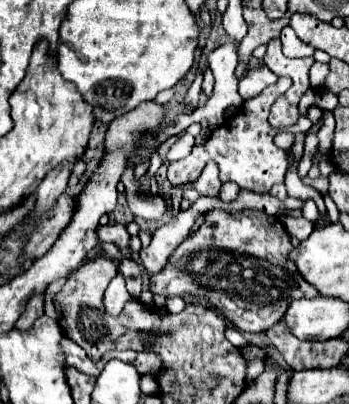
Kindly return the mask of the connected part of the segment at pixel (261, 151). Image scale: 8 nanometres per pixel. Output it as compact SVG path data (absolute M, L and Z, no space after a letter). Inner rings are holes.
M279 78L277 84L267 86L255 98L245 100L245 106L241 106L235 112L231 122L227 120L223 126L219 126L205 144L195 146L187 158L169 164L169 170L167 170L169 182L171 184L195 182L199 178L203 166L207 164L207 160L217 160L221 182L231 180L231 182L239 184L243 190L249 190L255 194L267 194L273 184L281 184L285 178L285 172L287 172L287 154L285 154L285 150L279 150L273 144L273 136L277 130L269 124L267 118L269 118L269 110L273 106L273 102L281 94L285 94L289 90L289 86L291 86L291 78ZM275 178L281 178L281 180L275 180Z

